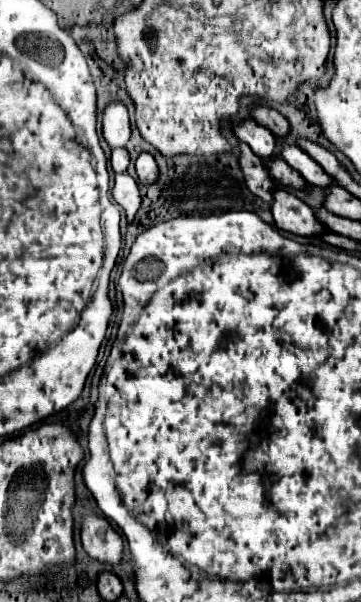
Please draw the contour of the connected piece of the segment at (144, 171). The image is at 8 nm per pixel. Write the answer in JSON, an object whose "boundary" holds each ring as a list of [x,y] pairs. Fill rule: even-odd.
{"boundary":[[[149,151],[139,153],[139,157],[135,161],[135,169],[137,169],[137,177],[139,177],[141,183],[149,185],[149,183],[157,181],[157,175],[159,175],[157,161],[155,161],[155,157]]]}

